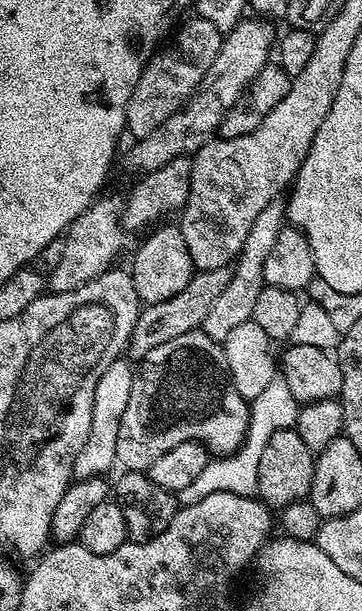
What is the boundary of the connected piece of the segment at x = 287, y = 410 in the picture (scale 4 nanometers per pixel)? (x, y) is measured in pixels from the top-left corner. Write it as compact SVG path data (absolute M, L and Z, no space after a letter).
M283 376L270 380L264 391L257 398L251 399L248 431L243 444L232 454L216 456L208 461L206 469L187 488L178 491L179 505L198 504L198 500L206 500L206 496L214 496L214 492L234 492L238 496L253 497L258 484L258 460L262 460L262 452L266 449L270 436L274 436L274 432L279 430L293 429L300 408L301 403L294 400Z

